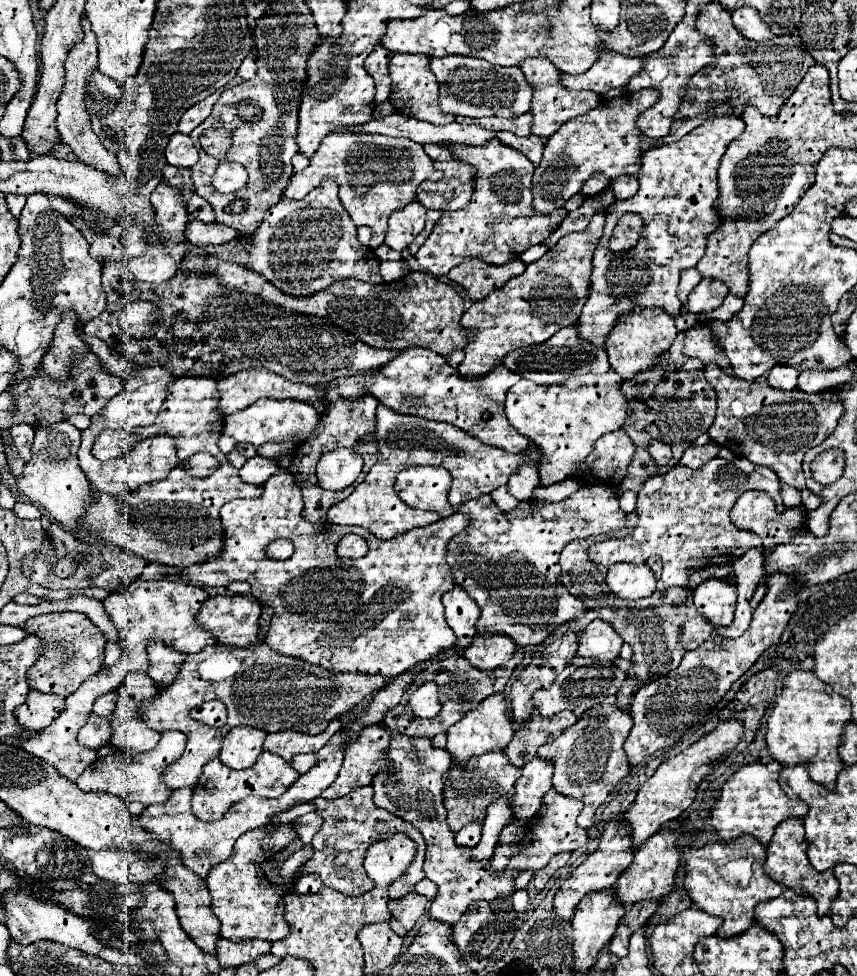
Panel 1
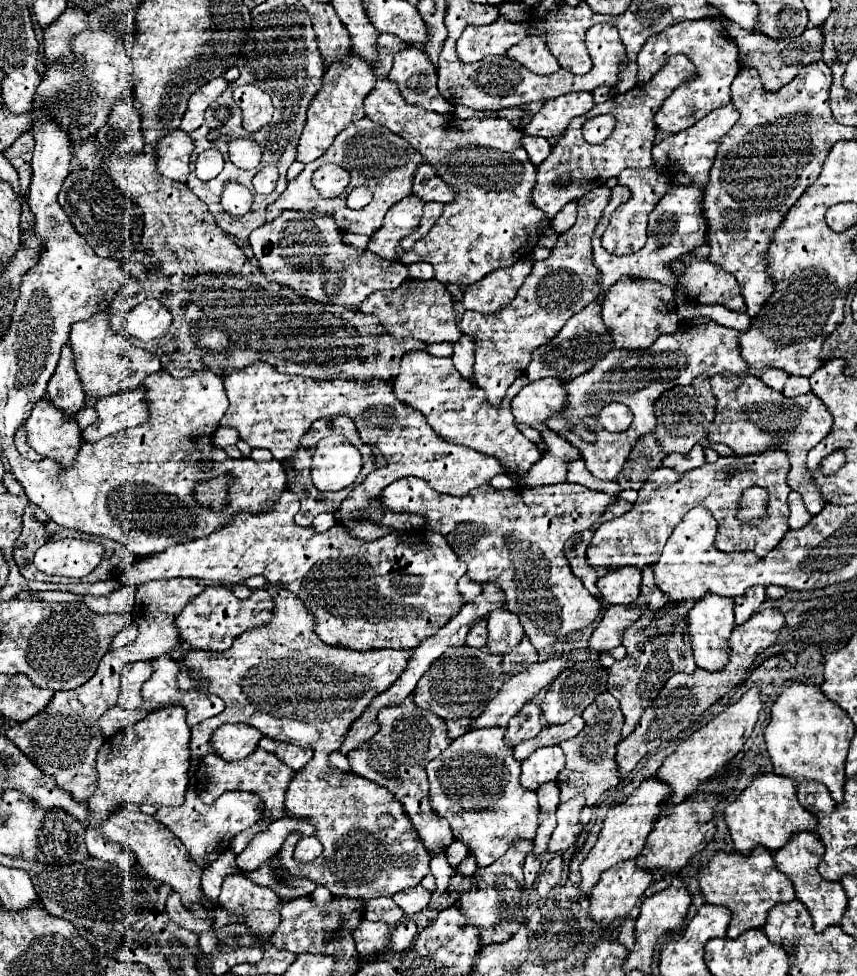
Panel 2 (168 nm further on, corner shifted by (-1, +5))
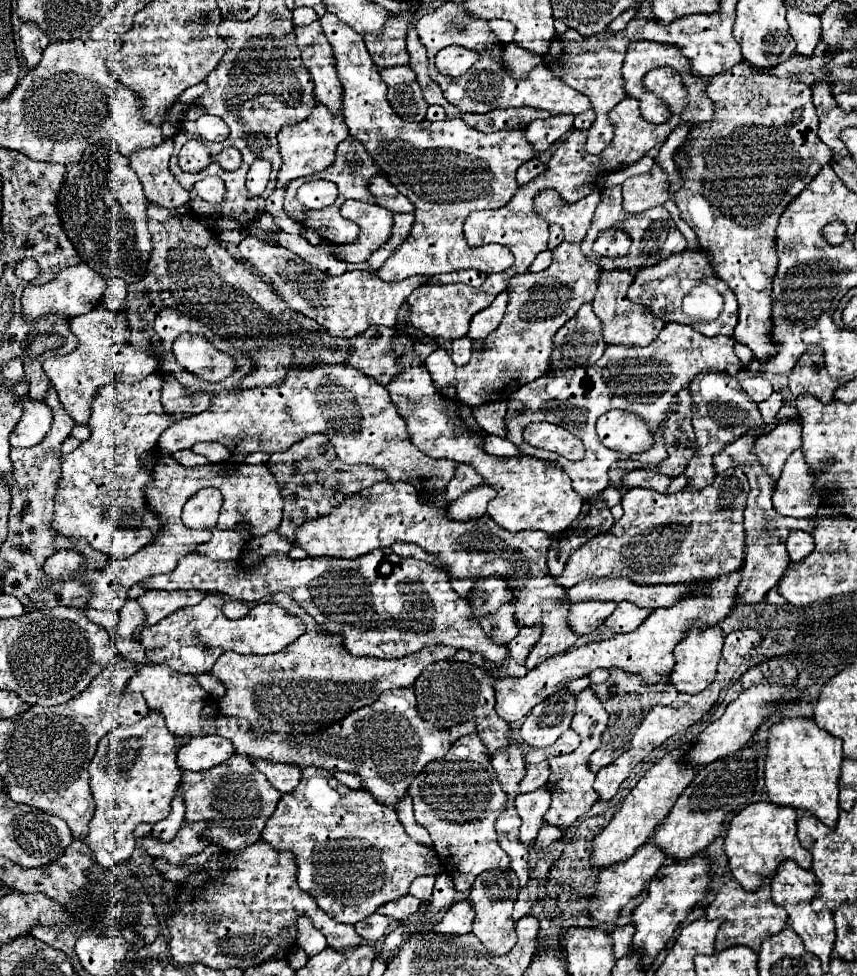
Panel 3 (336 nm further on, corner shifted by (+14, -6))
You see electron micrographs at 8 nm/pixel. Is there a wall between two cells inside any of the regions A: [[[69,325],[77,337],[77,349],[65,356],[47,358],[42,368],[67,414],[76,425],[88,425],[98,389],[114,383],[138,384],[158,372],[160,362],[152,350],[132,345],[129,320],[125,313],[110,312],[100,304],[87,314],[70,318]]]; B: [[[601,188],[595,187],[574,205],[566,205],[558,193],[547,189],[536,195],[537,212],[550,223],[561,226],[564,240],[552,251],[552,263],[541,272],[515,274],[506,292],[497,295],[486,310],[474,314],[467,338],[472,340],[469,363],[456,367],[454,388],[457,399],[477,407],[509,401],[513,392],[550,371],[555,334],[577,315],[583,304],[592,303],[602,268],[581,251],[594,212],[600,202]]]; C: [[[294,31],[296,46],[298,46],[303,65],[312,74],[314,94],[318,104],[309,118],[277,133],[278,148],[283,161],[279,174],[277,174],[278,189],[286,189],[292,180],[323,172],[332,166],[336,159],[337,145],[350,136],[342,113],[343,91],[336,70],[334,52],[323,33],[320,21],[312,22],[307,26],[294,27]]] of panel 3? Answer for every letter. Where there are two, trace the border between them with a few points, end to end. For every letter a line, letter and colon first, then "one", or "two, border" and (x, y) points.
A: one
B: two, border (506, 291), (507, 303), (500, 323), (484, 338), (472, 341)
C: two, border (318, 103), (333, 114), (341, 113)

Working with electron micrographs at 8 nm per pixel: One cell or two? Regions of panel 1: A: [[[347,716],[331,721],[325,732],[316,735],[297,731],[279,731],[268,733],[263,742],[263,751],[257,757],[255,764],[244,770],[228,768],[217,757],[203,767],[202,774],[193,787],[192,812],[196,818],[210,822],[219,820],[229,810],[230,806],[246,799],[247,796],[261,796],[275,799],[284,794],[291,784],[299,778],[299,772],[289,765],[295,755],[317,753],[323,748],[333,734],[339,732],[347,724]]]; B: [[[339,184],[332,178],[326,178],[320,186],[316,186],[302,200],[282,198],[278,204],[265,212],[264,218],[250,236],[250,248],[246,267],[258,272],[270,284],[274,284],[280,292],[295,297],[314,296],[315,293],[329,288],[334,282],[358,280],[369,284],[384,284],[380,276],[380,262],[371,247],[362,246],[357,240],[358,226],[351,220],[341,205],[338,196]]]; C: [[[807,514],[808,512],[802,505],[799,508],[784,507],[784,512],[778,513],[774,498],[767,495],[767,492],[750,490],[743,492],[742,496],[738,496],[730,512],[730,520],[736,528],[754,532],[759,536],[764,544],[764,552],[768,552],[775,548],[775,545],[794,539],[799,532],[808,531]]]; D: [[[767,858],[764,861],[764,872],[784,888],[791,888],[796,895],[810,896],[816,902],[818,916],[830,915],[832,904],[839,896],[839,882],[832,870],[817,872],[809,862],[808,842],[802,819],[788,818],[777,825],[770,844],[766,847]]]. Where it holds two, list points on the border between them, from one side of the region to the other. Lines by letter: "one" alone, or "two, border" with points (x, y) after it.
A: two, border (263, 751), (276, 753), (288, 763)
B: one
C: one
D: one

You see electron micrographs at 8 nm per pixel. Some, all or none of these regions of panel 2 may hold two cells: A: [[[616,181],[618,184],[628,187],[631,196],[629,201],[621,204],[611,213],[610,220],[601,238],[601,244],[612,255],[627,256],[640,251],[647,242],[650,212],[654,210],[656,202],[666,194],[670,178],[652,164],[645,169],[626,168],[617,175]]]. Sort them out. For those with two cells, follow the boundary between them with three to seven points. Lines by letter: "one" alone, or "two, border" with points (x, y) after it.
A: one

